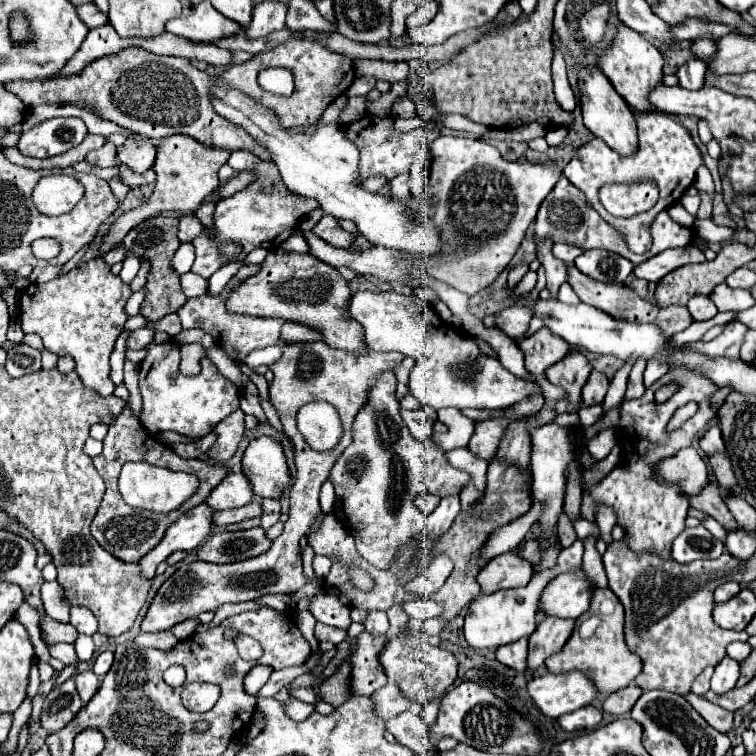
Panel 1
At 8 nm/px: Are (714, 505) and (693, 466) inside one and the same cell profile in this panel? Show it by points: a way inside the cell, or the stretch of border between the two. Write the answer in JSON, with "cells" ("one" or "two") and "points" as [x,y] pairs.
{"cells":"two","points":[[686,496],[693,496],[699,494],[703,490],[703,487],[708,486],[708,484],[710,483]]}

